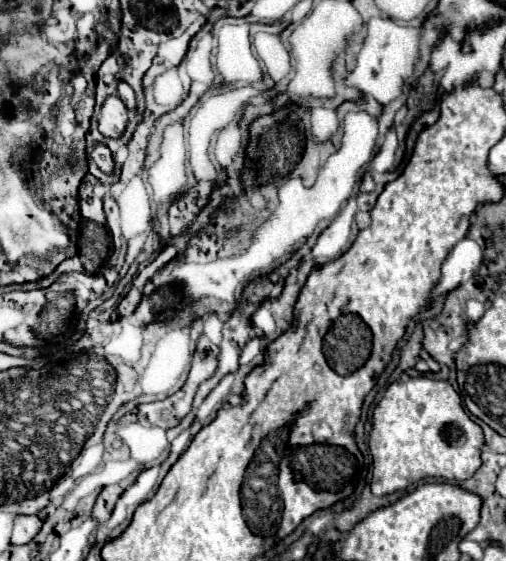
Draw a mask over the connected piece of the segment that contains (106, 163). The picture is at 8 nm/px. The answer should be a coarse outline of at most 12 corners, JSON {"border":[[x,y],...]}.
{"border":[[97,144],[91,152],[95,164],[113,174],[115,164],[111,150],[105,144]]}

